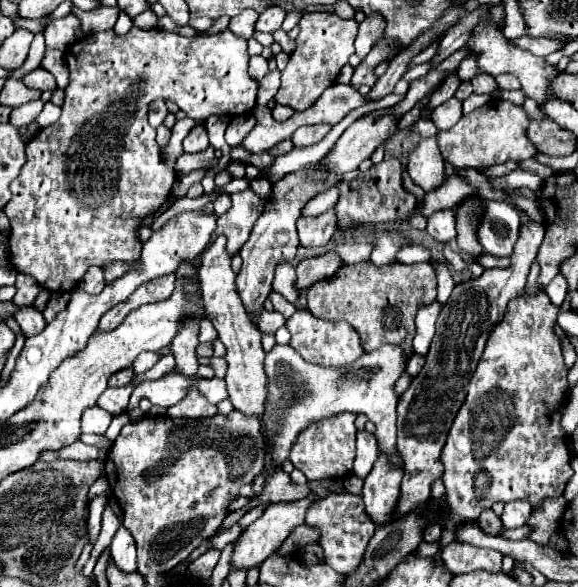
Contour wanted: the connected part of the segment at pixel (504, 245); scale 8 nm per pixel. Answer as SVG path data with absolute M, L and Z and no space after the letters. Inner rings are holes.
M487 203L487 219L479 227L479 243L489 255L511 257L519 237L519 215L507 203Z

